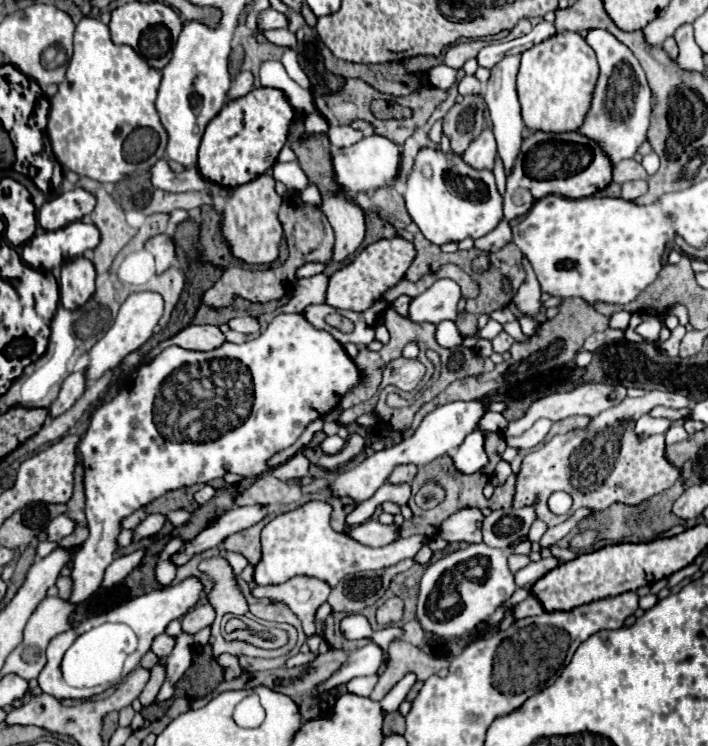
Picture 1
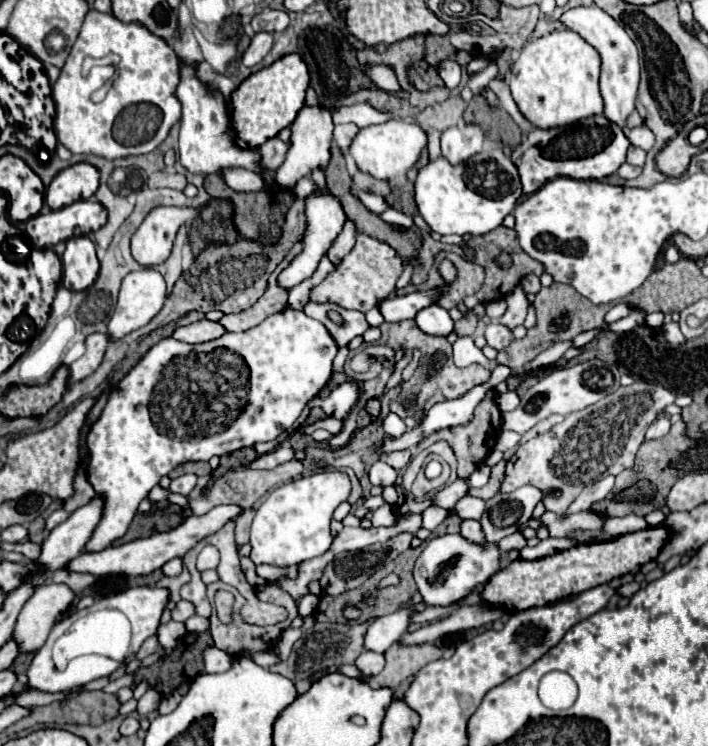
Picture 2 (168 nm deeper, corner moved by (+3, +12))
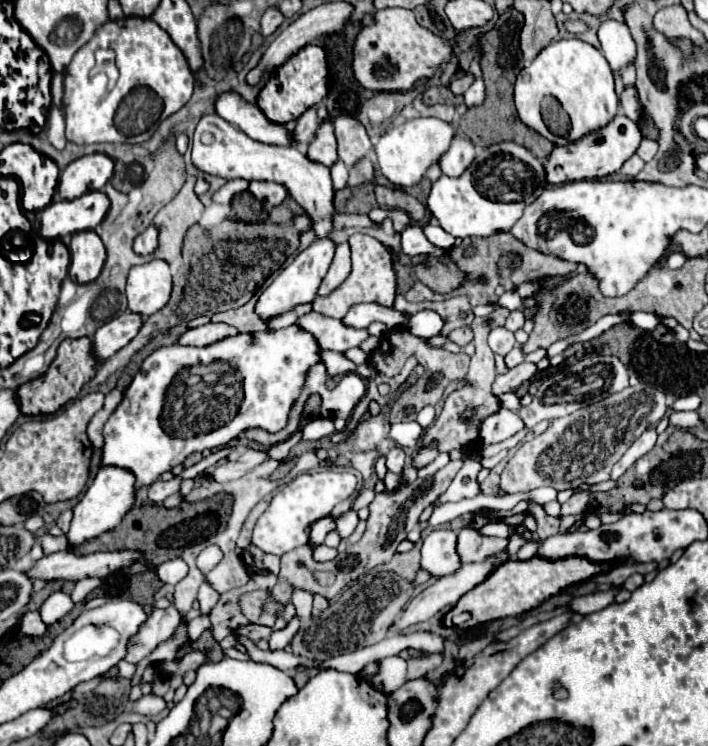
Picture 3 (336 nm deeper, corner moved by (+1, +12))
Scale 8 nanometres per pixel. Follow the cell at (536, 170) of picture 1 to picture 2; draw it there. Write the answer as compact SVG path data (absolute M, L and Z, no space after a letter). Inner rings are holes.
M591 116L567 128L535 128L513 150L511 160L517 164L521 172L523 192L531 194L537 192L545 182L559 176L575 180L601 180L609 174L615 174L617 168L625 162L629 146L631 142L617 124L609 122L605 116Z

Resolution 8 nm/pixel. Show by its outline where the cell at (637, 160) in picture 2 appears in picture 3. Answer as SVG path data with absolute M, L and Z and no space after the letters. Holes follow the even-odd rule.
M643 138L641 144L639 144L639 148L637 148L637 156L643 158L645 162L649 162L649 160L657 154L657 148L659 148L659 144L657 144L655 140L647 140L647 138Z

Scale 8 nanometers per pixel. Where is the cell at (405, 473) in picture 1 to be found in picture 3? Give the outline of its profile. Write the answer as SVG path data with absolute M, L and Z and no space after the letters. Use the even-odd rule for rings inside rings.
M395 446L395 448L391 448L391 450L387 452L385 458L387 458L387 468L389 468L391 472L401 474L401 470L403 470L403 466L405 466L405 460L407 460L407 452L405 452L403 448Z

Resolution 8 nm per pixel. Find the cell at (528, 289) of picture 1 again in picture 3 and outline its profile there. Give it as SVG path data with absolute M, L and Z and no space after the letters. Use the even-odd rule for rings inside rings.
M513 310L513 312L509 314L507 322L505 322L505 328L507 328L507 330L511 330L511 332L515 332L515 330L523 328L523 322L525 322L523 312L521 312L521 310Z

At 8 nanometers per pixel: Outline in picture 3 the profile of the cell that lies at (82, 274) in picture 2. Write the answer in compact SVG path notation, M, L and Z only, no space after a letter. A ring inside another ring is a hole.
M93 230L77 232L71 238L69 278L77 284L93 282L105 264L105 246Z

